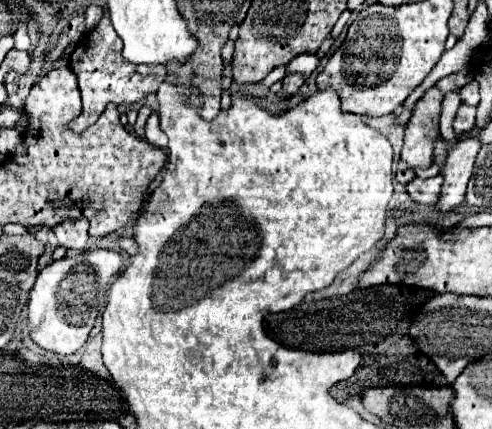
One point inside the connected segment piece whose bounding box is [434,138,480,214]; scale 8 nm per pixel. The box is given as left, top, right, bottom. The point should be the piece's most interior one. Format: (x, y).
(457, 169)

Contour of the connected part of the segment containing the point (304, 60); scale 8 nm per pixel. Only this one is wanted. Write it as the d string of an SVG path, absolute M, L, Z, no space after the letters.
M316 52L302 54L302 56L296 56L296 60L288 64L288 74L290 72L300 72L308 78L316 70L316 66L318 66L318 54Z

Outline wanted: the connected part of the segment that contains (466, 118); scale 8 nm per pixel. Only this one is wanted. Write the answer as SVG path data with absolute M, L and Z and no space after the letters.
M460 104L456 120L454 120L454 130L456 134L472 130L474 128L474 116L476 116L476 108L468 106L468 104Z

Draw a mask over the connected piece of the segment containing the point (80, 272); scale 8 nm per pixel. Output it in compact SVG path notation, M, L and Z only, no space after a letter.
M86 250L50 262L40 270L34 288L30 290L28 318L32 340L46 350L58 354L76 352L94 328L100 310L106 306L106 292L116 280L124 258L116 250Z

